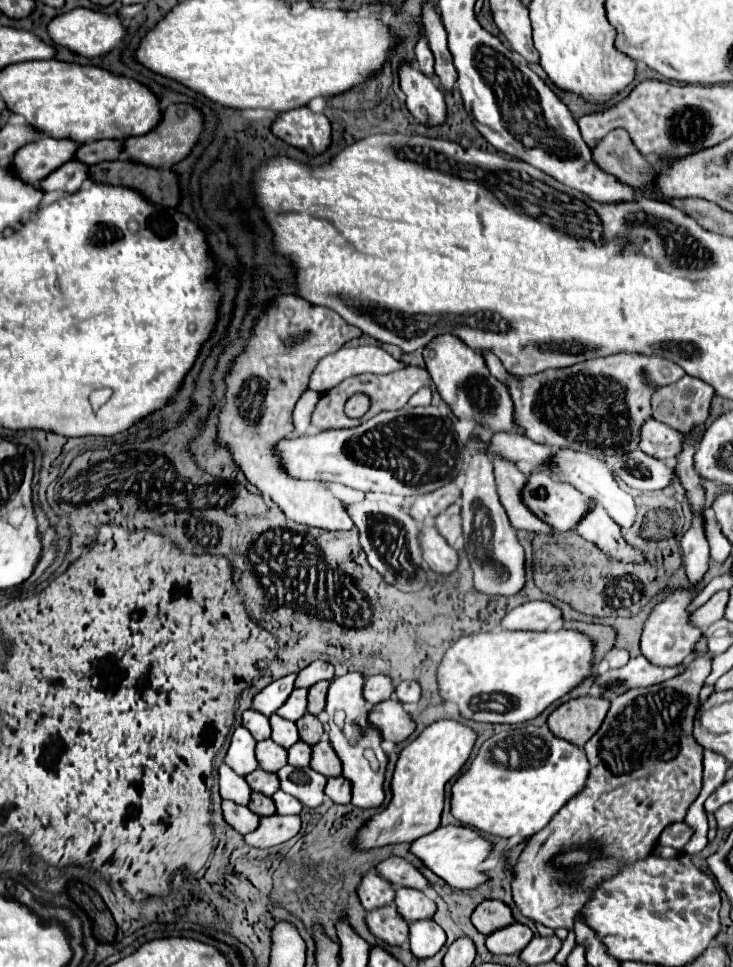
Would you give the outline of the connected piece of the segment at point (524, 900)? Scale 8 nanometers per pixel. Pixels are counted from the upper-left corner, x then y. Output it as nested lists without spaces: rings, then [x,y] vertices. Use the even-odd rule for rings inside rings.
[[[705,640],[695,648],[701,656],[687,666],[683,676],[667,682],[631,688],[611,700],[605,722],[585,744],[591,760],[591,776],[583,796],[575,796],[547,828],[531,836],[515,864],[513,900],[523,916],[549,928],[573,928],[573,918],[591,898],[593,890],[619,874],[623,866],[651,854],[659,834],[673,822],[683,822],[687,808],[701,792],[703,748],[693,738],[693,724],[699,712],[699,692],[711,672],[711,658],[705,654]],[[599,844],[601,858],[589,860],[579,872],[555,868],[555,856],[571,848]]]

